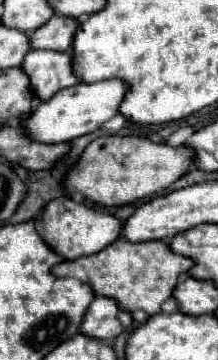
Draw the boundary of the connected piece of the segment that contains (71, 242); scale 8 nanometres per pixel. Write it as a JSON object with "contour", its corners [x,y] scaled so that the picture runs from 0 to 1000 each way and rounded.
{"contour":[[[271,550],[234,556],[188,600],[170,606],[170,639],[206,661],[206,672],[289,717],[344,722],[390,706],[436,706],[528,672],[555,656],[564,617],[528,606],[518,594],[491,594],[454,578],[408,578],[390,567],[353,567],[326,550]]]}

